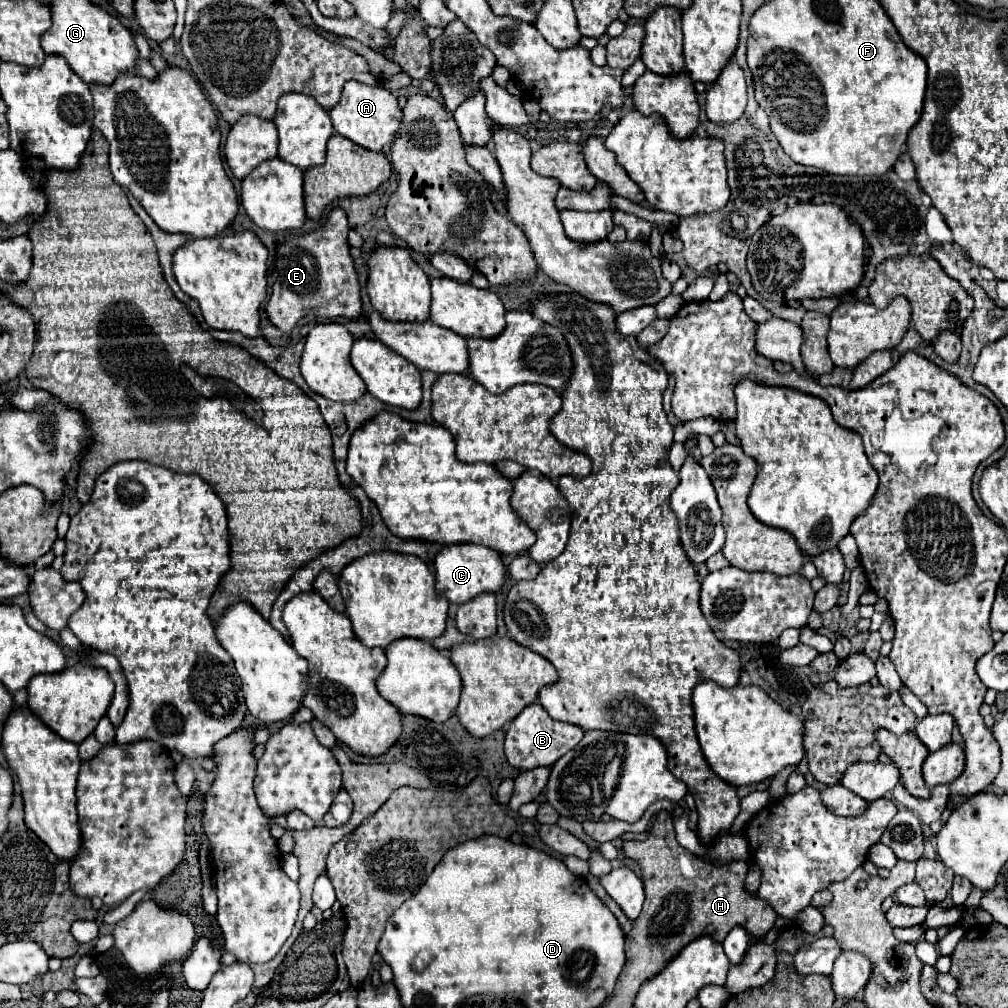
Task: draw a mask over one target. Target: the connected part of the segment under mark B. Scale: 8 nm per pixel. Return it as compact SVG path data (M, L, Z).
M528 704L512 722L506 732L506 758L512 766L520 770L532 770L536 766L550 766L560 756L570 752L584 736L584 730L568 724L568 722L556 722L552 720L546 710L540 704Z

